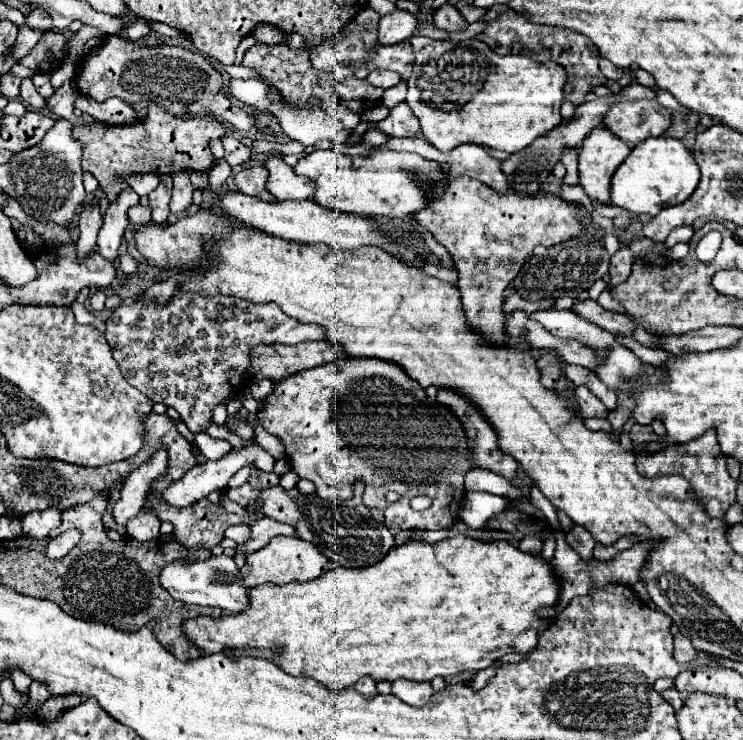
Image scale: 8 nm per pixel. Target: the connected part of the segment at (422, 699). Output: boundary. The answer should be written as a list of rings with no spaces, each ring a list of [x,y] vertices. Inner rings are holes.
[[[397,679],[397,681],[393,681],[393,695],[399,697],[407,705],[423,707],[423,705],[427,705],[429,697],[433,695],[433,689],[431,689],[429,683]]]

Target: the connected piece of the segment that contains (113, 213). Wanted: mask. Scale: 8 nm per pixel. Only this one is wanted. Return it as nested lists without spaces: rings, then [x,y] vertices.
[[[127,189],[125,193],[121,193],[121,197],[109,205],[107,215],[105,215],[105,223],[99,231],[99,239],[97,239],[97,247],[99,247],[99,255],[107,261],[115,261],[119,257],[117,249],[121,245],[123,239],[123,231],[129,223],[127,219],[127,209],[139,203],[139,195],[133,189]]]

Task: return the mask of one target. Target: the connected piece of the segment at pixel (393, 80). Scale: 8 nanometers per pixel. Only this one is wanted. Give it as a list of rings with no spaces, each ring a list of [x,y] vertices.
[[[373,69],[369,75],[367,75],[367,83],[375,85],[375,87],[381,87],[381,89],[389,89],[393,85],[399,83],[399,73],[395,71],[387,71],[387,69]]]

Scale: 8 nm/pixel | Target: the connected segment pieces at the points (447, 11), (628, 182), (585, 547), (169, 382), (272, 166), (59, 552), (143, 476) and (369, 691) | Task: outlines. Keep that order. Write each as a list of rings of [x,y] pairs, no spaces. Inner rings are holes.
[[[449,3],[441,5],[435,11],[433,21],[435,21],[435,27],[439,27],[439,29],[443,29],[447,33],[453,33],[453,31],[461,33],[461,31],[465,31],[469,27],[469,23],[463,19],[463,15],[453,5],[449,5]]]
[[[653,137],[633,147],[629,157],[617,167],[611,179],[611,205],[635,215],[657,215],[663,207],[683,203],[699,183],[699,167],[689,149],[679,139]]]
[[[573,525],[571,531],[565,533],[567,543],[583,557],[583,559],[591,559],[593,557],[593,549],[595,549],[595,539],[589,535],[587,529]]]
[[[177,287],[175,297],[165,305],[155,299],[139,297],[131,305],[119,305],[113,309],[111,317],[105,321],[107,343],[113,349],[113,357],[119,363],[119,369],[129,385],[137,387],[153,403],[163,403],[179,411],[183,423],[193,433],[203,433],[213,421],[213,409],[217,405],[227,405],[231,399],[241,395],[251,385],[251,351],[257,345],[297,345],[303,341],[327,341],[327,333],[321,325],[301,323],[281,309],[275,303],[251,303],[231,295],[201,295],[189,293]]]
[[[269,155],[265,161],[269,171],[269,189],[279,201],[285,199],[313,199],[315,183],[309,177],[297,175],[289,165],[283,163],[281,155]]]
[[[73,529],[73,533],[61,533],[59,537],[55,537],[55,539],[51,539],[51,541],[47,543],[45,555],[47,555],[47,559],[51,559],[51,561],[59,561],[59,559],[65,557],[65,555],[73,549],[73,545],[77,545],[79,541],[81,541],[81,531],[77,531],[77,529]]]
[[[161,449],[145,465],[135,469],[125,479],[125,483],[121,487],[121,499],[115,503],[115,507],[111,511],[117,525],[125,527],[127,521],[133,519],[141,511],[151,481],[155,477],[159,477],[159,473],[165,473],[165,469],[167,469],[167,453]]]
[[[361,677],[353,687],[359,691],[359,693],[363,693],[365,697],[375,697],[377,695],[377,689],[375,689],[375,681],[373,681],[373,677]]]

